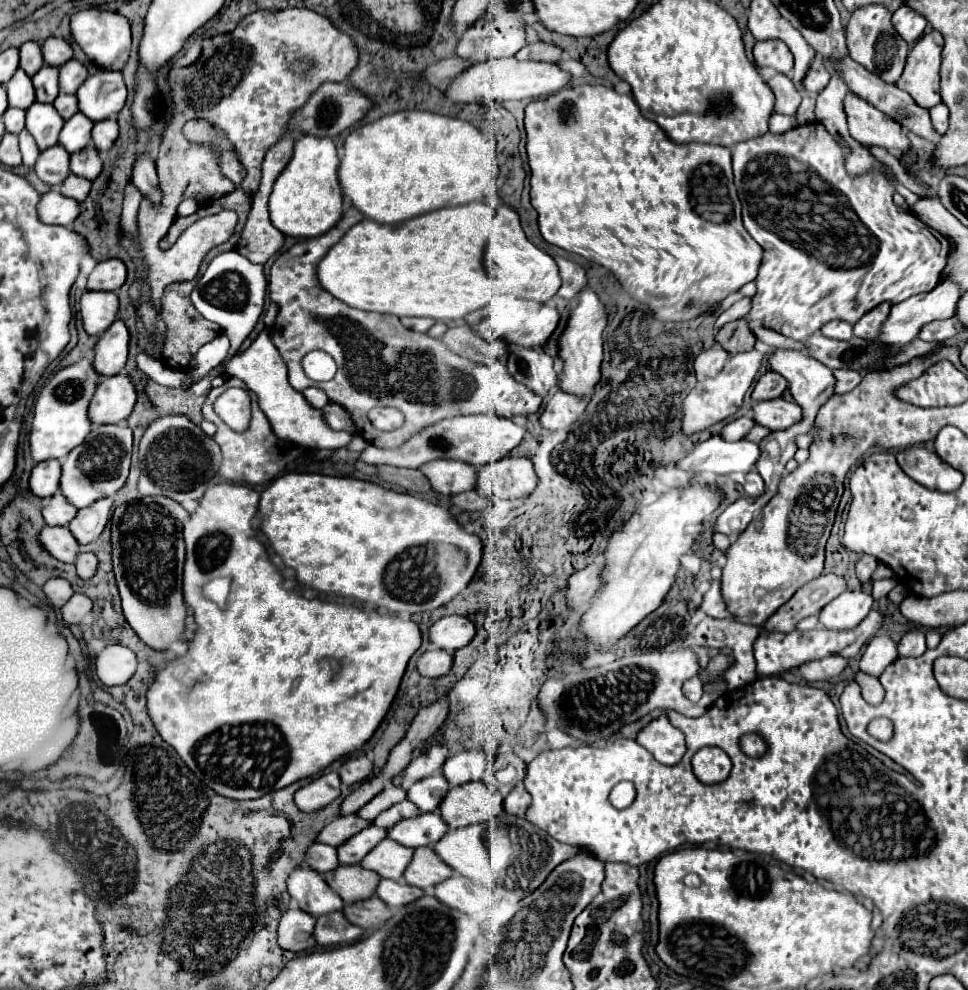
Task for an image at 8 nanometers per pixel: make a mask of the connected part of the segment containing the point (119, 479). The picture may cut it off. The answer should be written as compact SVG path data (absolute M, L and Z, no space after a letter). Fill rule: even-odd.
M103 424L93 426L89 436L81 446L69 452L61 460L63 476L61 476L61 490L65 498L77 508L85 508L99 498L113 496L129 476L129 460L131 460L131 442L133 434L127 424Z

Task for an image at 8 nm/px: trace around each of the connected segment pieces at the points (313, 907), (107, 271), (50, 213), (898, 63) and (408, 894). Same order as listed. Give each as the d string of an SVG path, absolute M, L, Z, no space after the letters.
M301 864L287 878L287 892L297 906L313 916L323 916L335 910L343 910L343 900L333 892L323 876L313 868Z
M111 258L111 260L103 260L95 266L95 270L89 274L87 280L87 288L89 290L119 290L123 286L127 278L127 268L121 260Z
M55 190L43 194L41 202L39 202L39 218L45 224L61 224L61 226L69 226L75 222L75 218L79 216L79 202L75 202L73 198L67 198Z
M865 6L865 10L855 10L845 28L845 34L849 56L857 64L865 66L871 74L879 76L887 84L895 84L901 78L909 48L903 38L897 38L897 32L891 26L891 14L885 10L885 6Z
M381 880L377 886L377 896L389 906L403 906L407 902L421 898L421 894L423 894L421 888L399 884L395 880Z

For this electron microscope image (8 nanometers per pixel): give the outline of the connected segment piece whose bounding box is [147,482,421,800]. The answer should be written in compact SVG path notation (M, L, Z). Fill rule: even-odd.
M235 482L209 486L209 490L199 500L199 508L191 514L189 522L183 528L183 538L185 538L185 544L187 544L183 592L185 592L187 606L193 606L193 616L195 616L195 622L197 622L199 630L195 632L195 636L193 636L193 640L189 644L189 652L185 656L181 656L183 660L177 658L171 664L167 664L159 672L159 676L155 678L153 688L149 688L149 692L147 692L149 716L151 716L157 732L161 734L161 738L165 742L169 742L177 750L177 754L181 754L185 764L197 774L197 778L201 778L201 782L205 782L217 794L233 798L233 800L261 798L261 796L273 792L273 790L279 790L279 788L285 788L285 786L293 784L295 780L309 778L309 776L321 772L323 768L327 768L333 760L337 760L337 758L341 758L341 756L345 756L349 752L359 750L373 736L373 732L377 730L377 726L385 718L387 710L391 708L393 698L395 698L395 694L399 690L399 682L401 682L401 678L405 674L407 662L421 646L421 630L411 618L379 614L377 610L363 612L359 608L353 608L353 606L347 608L347 606L327 602L327 600L321 600L321 598L307 600L307 598L299 596L293 590L285 590L281 572L269 560L269 554L267 554L265 546L257 540L257 532L253 530L253 524L251 524L253 516L257 514L257 506L259 506L259 492L255 492L255 490L247 488L247 486L235 484ZM215 576L229 576L233 580L233 584L231 584L233 588L231 588L225 610L221 610L217 604L213 604L211 600L207 600L203 596L203 586L209 580L213 580Z

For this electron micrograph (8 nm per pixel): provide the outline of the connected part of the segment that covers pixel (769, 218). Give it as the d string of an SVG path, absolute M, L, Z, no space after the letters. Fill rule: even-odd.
M819 122L797 126L783 134L767 132L763 136L751 138L747 142L739 142L733 148L733 176L735 176L739 200L743 204L743 226L757 240L757 244L765 250L759 274L755 278L757 294L753 296L753 306L751 306L751 312L747 314L747 318L757 320L763 326L767 326L787 338L799 340L799 342L805 342L813 332L817 332L823 324L827 324L831 320L845 320L849 324L855 324L861 316L865 316L877 304L889 302L893 306L897 302L907 300L909 296L933 290L943 278L941 274L947 266L947 258L951 252L951 244L943 234L939 234L937 230L929 228L919 218L915 218L909 208L897 206L893 202L893 186L889 186L889 182L885 182L885 178L877 178L877 174L863 174L861 178L853 178L853 176L845 174L843 162L845 162L845 150L841 150L841 146L837 146L837 142L833 142L833 136Z

